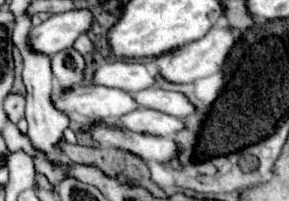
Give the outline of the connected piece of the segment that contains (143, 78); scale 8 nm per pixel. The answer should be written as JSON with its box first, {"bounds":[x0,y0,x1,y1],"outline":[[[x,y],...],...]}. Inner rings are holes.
{"bounds":[93,59,155,91],"outline":[[[121,59],[105,61],[93,75],[95,85],[119,87],[125,91],[143,91],[155,85],[155,77],[141,63],[125,63]]]}

